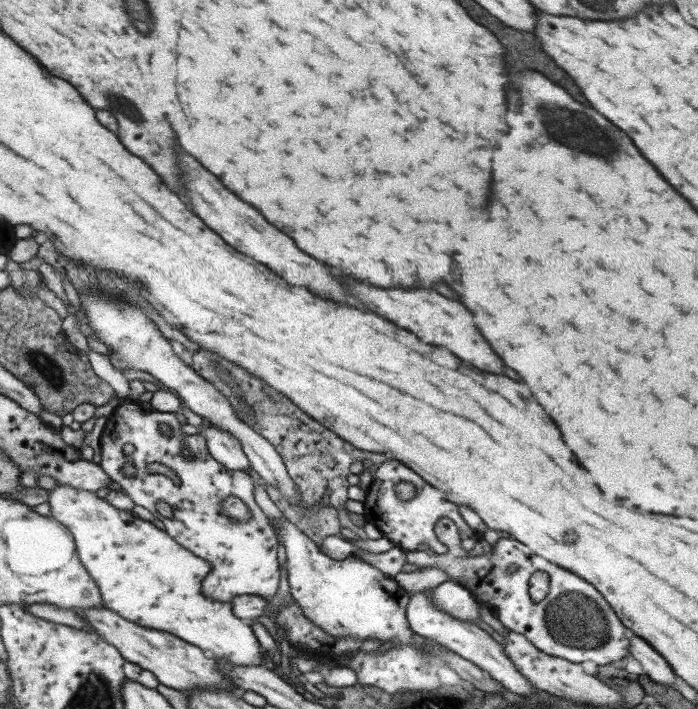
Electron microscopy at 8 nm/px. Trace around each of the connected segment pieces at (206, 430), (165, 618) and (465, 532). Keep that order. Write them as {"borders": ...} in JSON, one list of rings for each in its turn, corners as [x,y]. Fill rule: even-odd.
{"borders":[[[[203,418],[201,424],[203,426],[201,426],[199,434],[205,438],[207,452],[211,454],[213,460],[217,460],[219,464],[223,464],[229,470],[247,472],[251,468],[247,456],[243,454],[243,446],[237,438],[233,438],[229,432],[223,432],[217,426],[213,426],[207,418]]],[[[71,486],[53,488],[47,504],[51,518],[71,532],[77,556],[95,580],[105,610],[141,628],[167,632],[231,666],[263,666],[265,652],[257,644],[249,622],[235,618],[229,602],[215,602],[201,594],[209,562],[177,544],[159,524],[143,522],[131,512],[117,510],[107,500],[99,500],[95,492]]],[[[387,460],[383,464],[379,464],[379,468],[375,470],[375,478],[371,482],[371,486],[367,488],[367,494],[365,494],[365,502],[363,502],[365,510],[363,510],[363,516],[367,520],[367,524],[373,524],[383,538],[387,538],[389,542],[395,544],[395,548],[401,548],[405,552],[417,552],[419,546],[427,546],[429,550],[437,552],[437,554],[445,554],[447,552],[447,546],[441,544],[433,532],[433,526],[437,524],[437,520],[451,520],[457,530],[459,530],[459,538],[461,538],[461,546],[469,552],[475,542],[481,538],[477,532],[473,532],[465,520],[461,518],[459,510],[457,510],[457,504],[451,504],[449,500],[445,500],[443,492],[439,492],[437,488],[433,488],[431,484],[425,484],[417,474],[413,474],[409,468],[405,468],[401,462],[397,460]],[[397,482],[411,482],[413,488],[415,488],[415,494],[411,500],[399,500],[393,492],[395,492],[395,486]]]]}

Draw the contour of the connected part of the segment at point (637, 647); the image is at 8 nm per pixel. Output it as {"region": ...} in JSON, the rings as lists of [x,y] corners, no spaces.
{"region":[[[629,636],[629,658],[635,660],[645,674],[663,686],[673,686],[673,670],[669,664],[639,636]]]}

